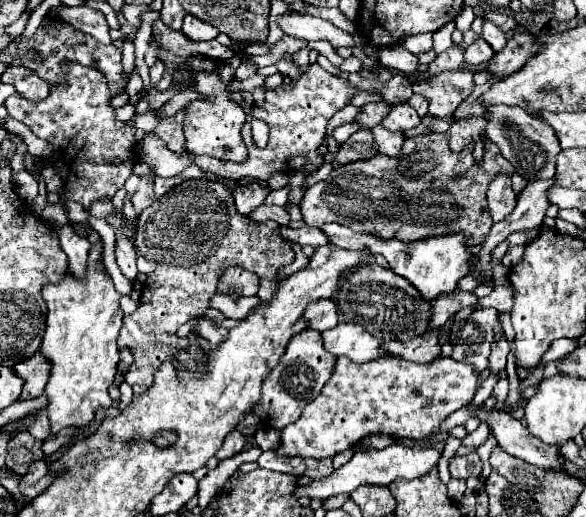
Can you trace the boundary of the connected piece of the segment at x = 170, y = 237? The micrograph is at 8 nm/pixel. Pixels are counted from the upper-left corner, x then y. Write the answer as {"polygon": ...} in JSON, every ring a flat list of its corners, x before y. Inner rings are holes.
{"polygon":[[186,180,142,210,136,222,136,238,134,246,140,256,158,264,158,268,150,274,144,282,140,306,134,314,124,316,124,326,118,336,118,344,124,344,132,350,134,362,130,364,128,372,124,374,126,382,150,386,156,368,168,360,168,356,190,345,188,339,178,338,176,330,180,324,188,322,194,316,200,316,208,308,208,300,216,294,216,280,228,266,242,266,253,272,261,279,278,280,278,270,294,262,292,244,280,238,280,226,272,220,266,222,252,222,248,216,238,214,234,206,234,194,224,188,216,180]]}

